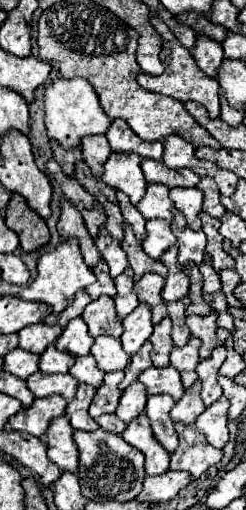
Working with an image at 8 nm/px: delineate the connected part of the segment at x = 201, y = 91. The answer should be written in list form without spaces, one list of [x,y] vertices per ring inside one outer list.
[[[152,16],[152,24],[154,24],[156,32],[160,32],[160,36],[162,36],[162,40],[164,40],[164,42],[162,42],[162,54],[160,54],[162,64],[164,64],[164,74],[160,74],[160,76],[150,76],[150,74],[144,74],[144,72],[142,72],[142,74],[136,76],[138,84],[140,84],[144,90],[158,92],[158,94],[176,98],[176,100],[180,100],[180,102],[194,100],[194,102],[202,104],[202,106],[208,110],[210,118],[220,118],[218,80],[206,76],[206,74],[198,68],[194,56],[192,56],[192,54],[190,54],[190,52],[176,40],[176,36],[170,32],[170,28],[168,28],[158,16]]]

